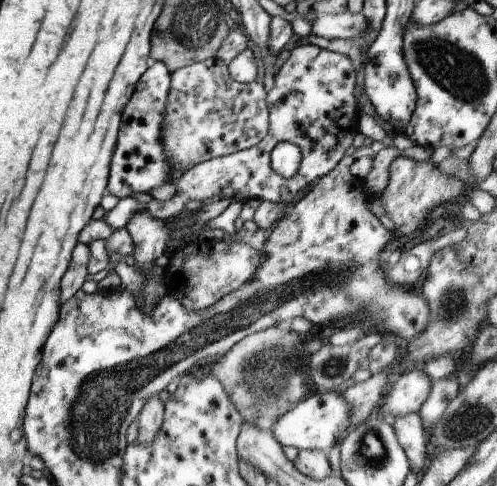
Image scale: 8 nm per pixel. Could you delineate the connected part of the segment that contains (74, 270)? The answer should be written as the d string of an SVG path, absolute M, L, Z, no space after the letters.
M78 244L72 254L70 268L60 284L60 290L62 290L60 300L62 302L70 300L82 288L84 281L88 278L88 260L90 260L90 248L87 244Z

